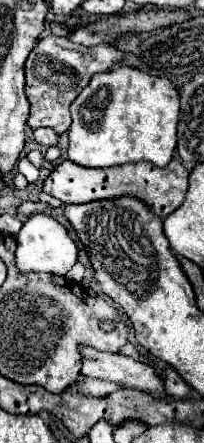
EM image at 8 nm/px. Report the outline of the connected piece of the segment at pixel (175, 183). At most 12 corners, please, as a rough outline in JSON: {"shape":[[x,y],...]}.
{"shape":[[62,161],[42,191],[66,203],[136,195],[166,219],[188,171],[128,163],[88,169]]}

